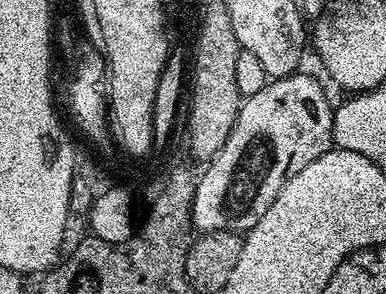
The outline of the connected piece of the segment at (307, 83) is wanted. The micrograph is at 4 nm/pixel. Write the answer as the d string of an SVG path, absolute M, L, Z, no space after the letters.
M304 70L269 79L258 94L247 97L225 145L207 161L208 169L199 173L192 203L193 229L200 234L250 231L298 170L332 151L333 111L323 86Z

